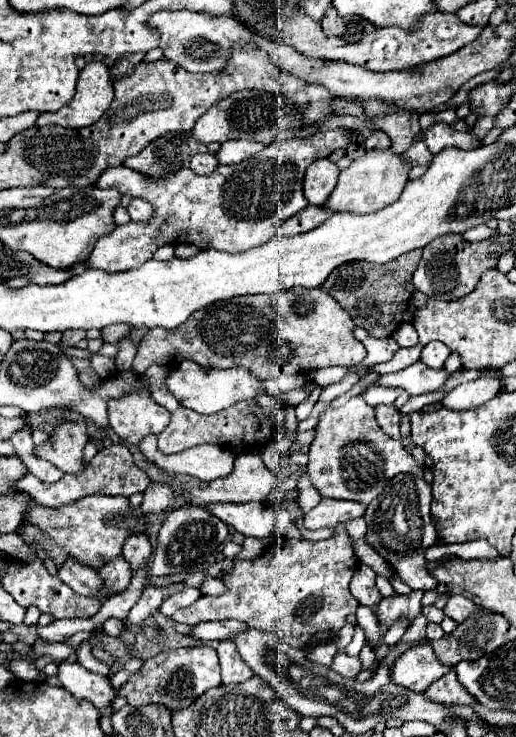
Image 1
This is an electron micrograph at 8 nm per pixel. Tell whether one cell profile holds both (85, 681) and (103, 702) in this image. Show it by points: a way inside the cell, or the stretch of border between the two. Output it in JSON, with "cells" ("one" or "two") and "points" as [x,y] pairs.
{"cells":"one","points":[[91,694]]}

